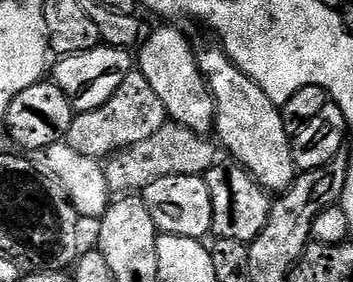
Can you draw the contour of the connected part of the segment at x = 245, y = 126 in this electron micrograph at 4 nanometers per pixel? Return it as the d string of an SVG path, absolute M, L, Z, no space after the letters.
M223 48L200 49L198 60L200 70L208 80L208 89L216 104L214 122L215 136L220 136L219 144L228 148L228 153L235 164L240 165L254 180L267 189L269 194L279 195L296 182L298 170L292 154L292 137L282 123L280 106L274 104L246 75L228 58Z

